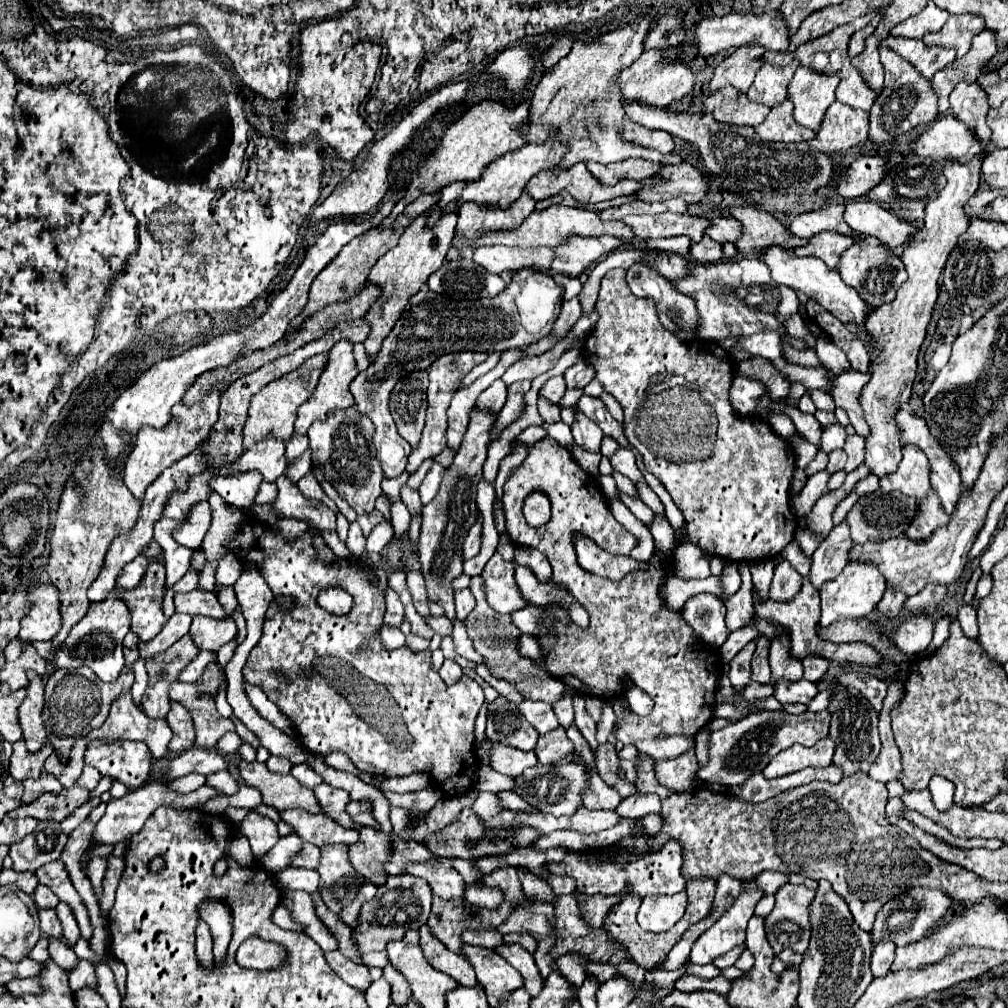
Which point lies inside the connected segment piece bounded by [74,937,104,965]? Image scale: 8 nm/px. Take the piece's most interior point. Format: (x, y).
(82, 949)

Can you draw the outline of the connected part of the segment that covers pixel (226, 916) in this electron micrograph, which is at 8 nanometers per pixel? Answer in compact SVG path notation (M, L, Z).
M210 899L200 905L200 917L202 917L202 921L208 923L208 927L212 931L216 965L224 965L226 963L224 957L228 953L228 943L230 943L232 936L231 915L224 903Z

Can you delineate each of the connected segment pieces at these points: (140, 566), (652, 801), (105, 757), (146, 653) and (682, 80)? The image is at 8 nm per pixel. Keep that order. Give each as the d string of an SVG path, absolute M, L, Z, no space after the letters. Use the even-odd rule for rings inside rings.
M158 553L158 555L152 555L152 557L150 555L140 555L134 561L130 561L122 569L122 573L120 573L118 581L116 581L116 587L122 587L122 589L134 589L134 587L138 587L140 581L142 581L142 577L144 577L144 573L146 573L146 569L152 563L164 563L164 553Z
M652 793L648 795L630 795L626 799L622 799L622 803L618 805L616 813L620 813L622 817L644 817L648 813L660 813L660 799Z
M94 739L86 747L84 761L134 791L148 783L154 757L144 741Z
M184 613L172 615L168 619L166 627L154 639L140 643L139 652L142 655L142 659L150 659L150 657L166 651L172 643L176 643L182 635L188 633L190 623L192 623L192 617L190 615L184 615Z
M646 49L630 67L626 67L616 77L616 83L622 93L622 101L632 99L648 107L666 107L672 99L680 99L688 95L694 85L694 73L682 63L672 63L676 55L678 55L678 49L668 49L664 55L660 55L658 49Z

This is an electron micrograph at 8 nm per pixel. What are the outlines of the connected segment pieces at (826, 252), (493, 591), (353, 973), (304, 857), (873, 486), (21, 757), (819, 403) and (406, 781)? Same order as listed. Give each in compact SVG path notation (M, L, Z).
M824 231L824 233L818 233L810 239L808 245L804 247L798 247L796 253L798 255L810 255L810 257L818 257L826 263L828 269L836 269L838 261L840 261L840 255L852 245L856 243L852 237L846 237L846 235L840 235L840 233L832 233L832 231Z
M498 553L492 555L492 559L482 569L480 577L484 581L486 601L498 613L512 613L528 605L522 599L514 581L514 563L504 561Z
M339 950L326 952L326 961L330 963L330 967L344 979L348 981L352 987L358 989L368 989L368 985L372 983L370 979L370 969L362 963L354 963L352 959L344 957Z
M304 843L302 853L296 857L294 867L306 867L306 869L318 869L320 865L320 849L312 843Z
M868 475L868 477L860 479L860 481L854 485L852 493L856 493L856 495L864 495L864 493L872 493L872 491L876 491L878 487L880 487L880 485L878 485L878 477Z
M20 739L18 743L14 743L14 753L10 757L10 775L16 781L24 781L24 779L38 779L44 762L54 752L51 745L45 744L40 753L30 753L24 745L24 741Z
M808 389L806 391L810 397L812 397L812 401L814 401L814 405L818 407L818 409L828 409L828 395L824 393L824 391L820 391L820 389Z
M412 773L410 777L394 777L394 779L386 779L380 783L380 791L384 793L414 793L418 789L424 789L430 785L430 777L424 773Z

